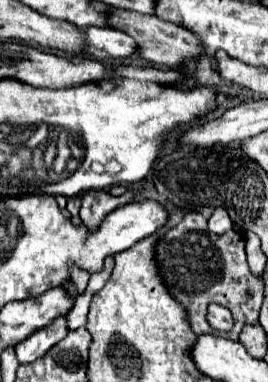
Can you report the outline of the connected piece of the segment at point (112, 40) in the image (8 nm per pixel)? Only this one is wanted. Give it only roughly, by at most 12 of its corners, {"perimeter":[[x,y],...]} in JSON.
{"perimeter":[[82,28],[86,44],[126,58],[136,42],[120,30]]}

